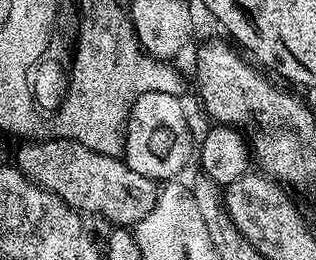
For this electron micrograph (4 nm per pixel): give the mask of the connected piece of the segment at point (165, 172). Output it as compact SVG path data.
M146 93L135 104L128 120L128 140L124 143L126 167L142 177L157 181L172 179L184 171L184 166L194 159L192 127L188 124L185 100L170 93Z

